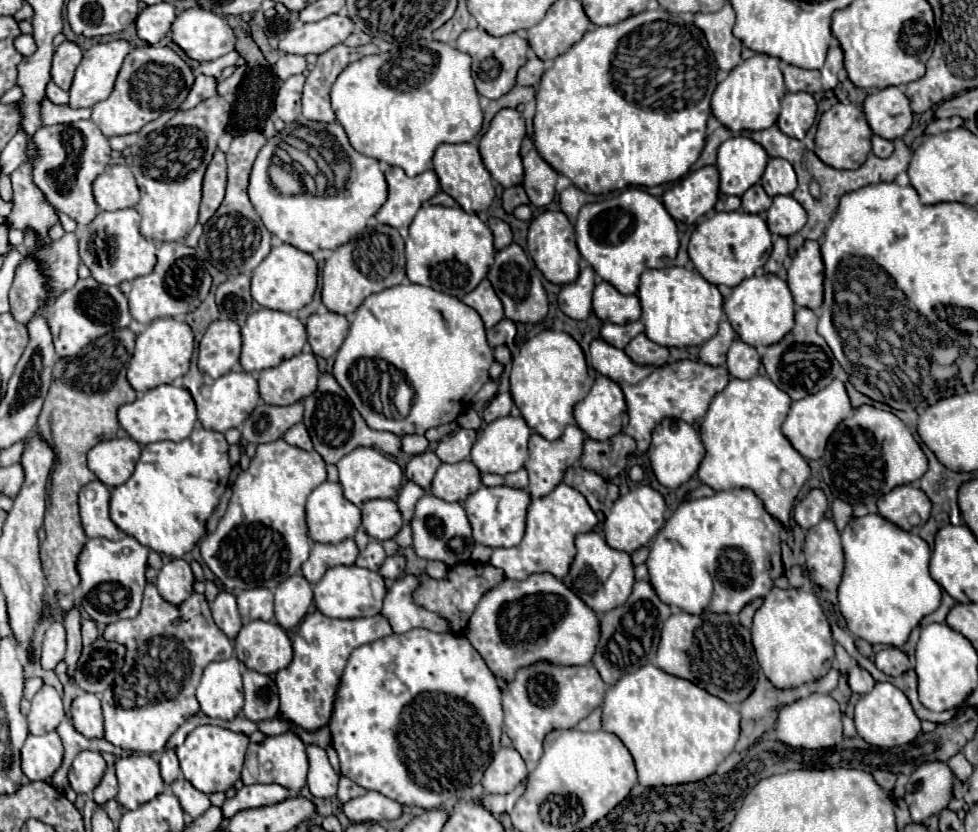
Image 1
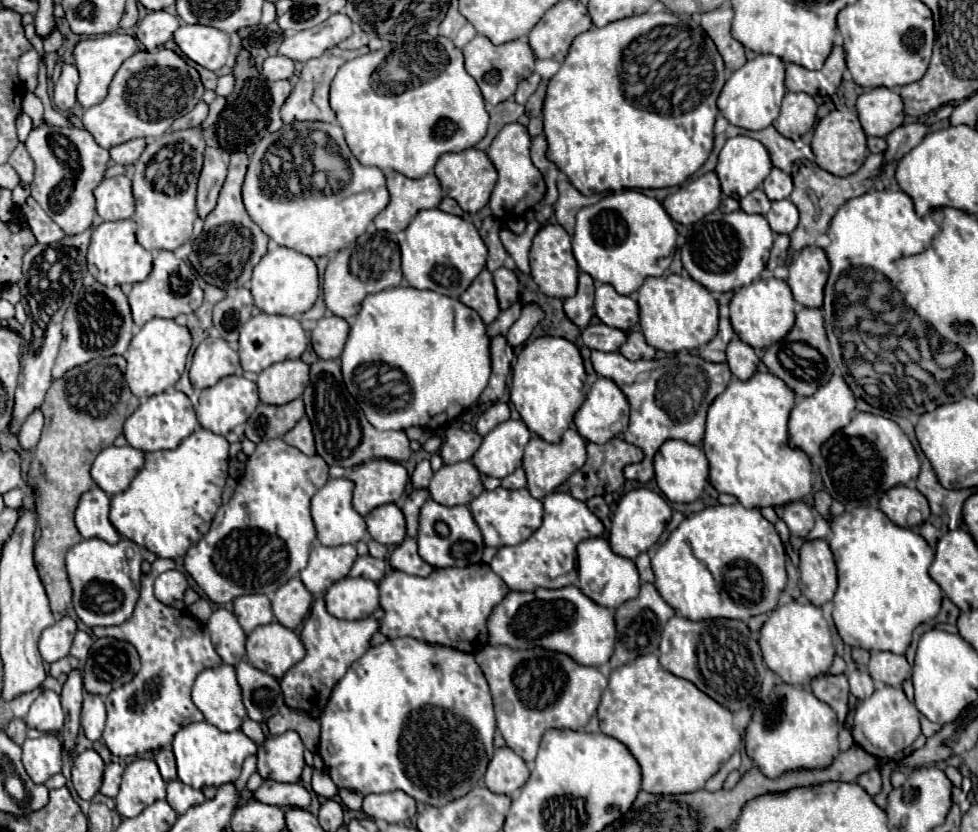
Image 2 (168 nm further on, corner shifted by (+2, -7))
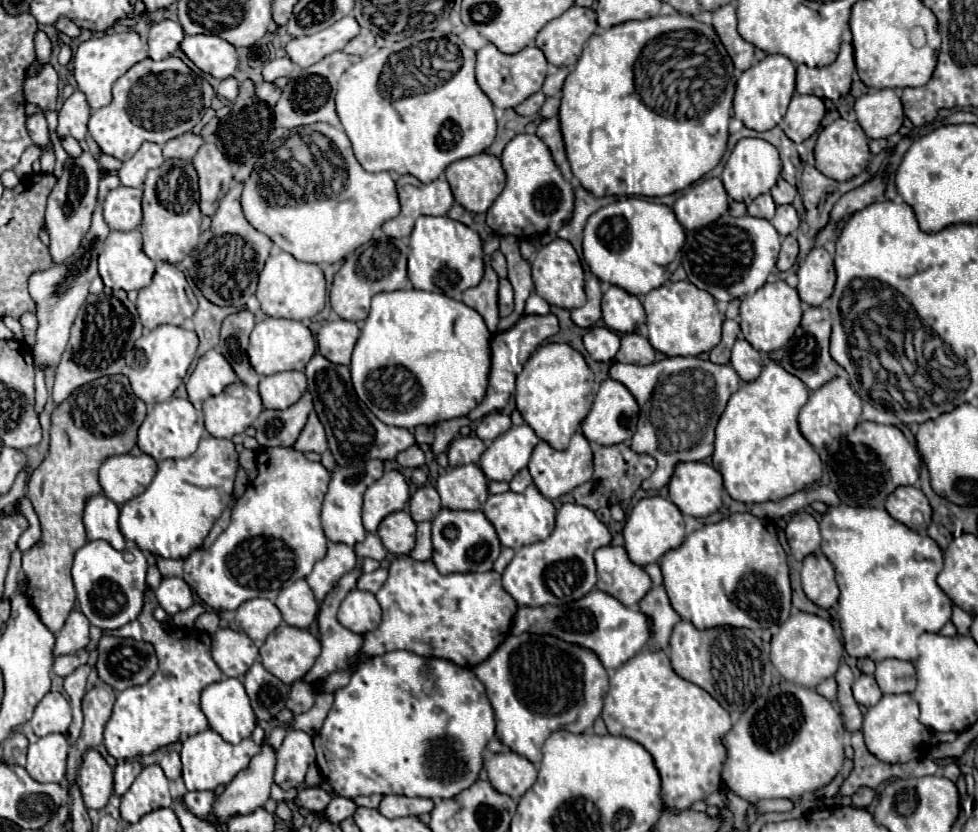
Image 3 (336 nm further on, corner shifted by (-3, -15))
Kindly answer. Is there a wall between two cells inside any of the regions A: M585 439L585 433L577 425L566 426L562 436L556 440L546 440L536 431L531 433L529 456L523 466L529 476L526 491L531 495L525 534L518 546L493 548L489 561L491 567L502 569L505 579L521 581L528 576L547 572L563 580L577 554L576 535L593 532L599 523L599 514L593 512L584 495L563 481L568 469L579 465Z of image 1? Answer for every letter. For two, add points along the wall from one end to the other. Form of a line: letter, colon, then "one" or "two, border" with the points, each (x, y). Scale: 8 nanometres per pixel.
A: two, border (562, 481), (548, 493), (531, 499)

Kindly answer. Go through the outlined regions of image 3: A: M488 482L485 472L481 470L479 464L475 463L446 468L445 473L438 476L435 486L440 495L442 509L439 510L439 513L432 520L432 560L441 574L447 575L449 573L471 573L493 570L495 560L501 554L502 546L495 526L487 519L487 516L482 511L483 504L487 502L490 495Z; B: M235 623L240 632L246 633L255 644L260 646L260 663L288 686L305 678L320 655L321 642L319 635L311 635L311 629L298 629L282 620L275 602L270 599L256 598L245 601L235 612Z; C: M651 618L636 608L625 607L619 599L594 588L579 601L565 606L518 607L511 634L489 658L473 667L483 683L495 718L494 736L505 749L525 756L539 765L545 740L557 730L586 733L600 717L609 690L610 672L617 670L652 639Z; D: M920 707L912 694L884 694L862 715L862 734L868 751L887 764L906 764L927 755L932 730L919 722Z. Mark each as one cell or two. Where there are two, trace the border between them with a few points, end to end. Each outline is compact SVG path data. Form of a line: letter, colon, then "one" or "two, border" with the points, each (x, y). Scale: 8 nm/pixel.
A: two, border (442, 508), (467, 510), (479, 508), (481, 510)
B: two, border (283, 621), (270, 633), (259, 645)
C: two, border (511, 634), (532, 631), (580, 643), (592, 650), (610, 671)
D: one

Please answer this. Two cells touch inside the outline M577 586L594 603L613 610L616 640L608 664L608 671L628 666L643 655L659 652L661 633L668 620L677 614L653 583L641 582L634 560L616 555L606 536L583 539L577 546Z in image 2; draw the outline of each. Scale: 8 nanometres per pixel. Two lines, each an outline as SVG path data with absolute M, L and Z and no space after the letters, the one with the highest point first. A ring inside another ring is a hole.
M606 536L583 539L577 546L577 586L594 603L615 610L620 605L636 599L639 595L641 579L634 560L616 555L610 548Z
M641 582L639 595L636 599L630 599L613 612L616 640L613 644L612 656L606 665L608 671L628 666L643 655L657 654L663 628L674 614L677 614L676 610L662 599L653 583Z

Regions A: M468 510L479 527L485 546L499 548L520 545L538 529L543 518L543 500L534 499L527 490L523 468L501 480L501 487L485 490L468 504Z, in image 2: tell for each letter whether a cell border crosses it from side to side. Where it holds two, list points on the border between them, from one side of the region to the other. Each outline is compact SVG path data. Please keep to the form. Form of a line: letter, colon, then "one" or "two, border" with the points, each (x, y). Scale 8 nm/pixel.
A: two, border (501, 485), (503, 488), (509, 489), (526, 488)

